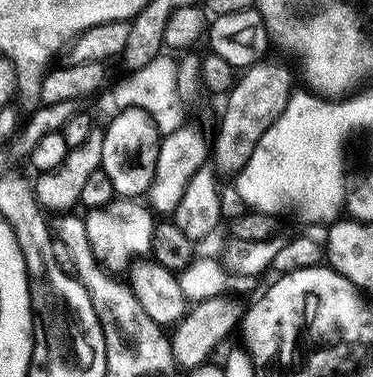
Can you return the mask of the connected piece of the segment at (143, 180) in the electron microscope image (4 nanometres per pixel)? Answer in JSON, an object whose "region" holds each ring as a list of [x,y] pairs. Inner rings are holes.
{"region":[[[122,111],[105,124],[104,153],[101,171],[108,173],[114,186],[114,194],[127,199],[138,199],[150,190],[150,182],[158,164],[158,145],[160,132],[144,111]]]}

